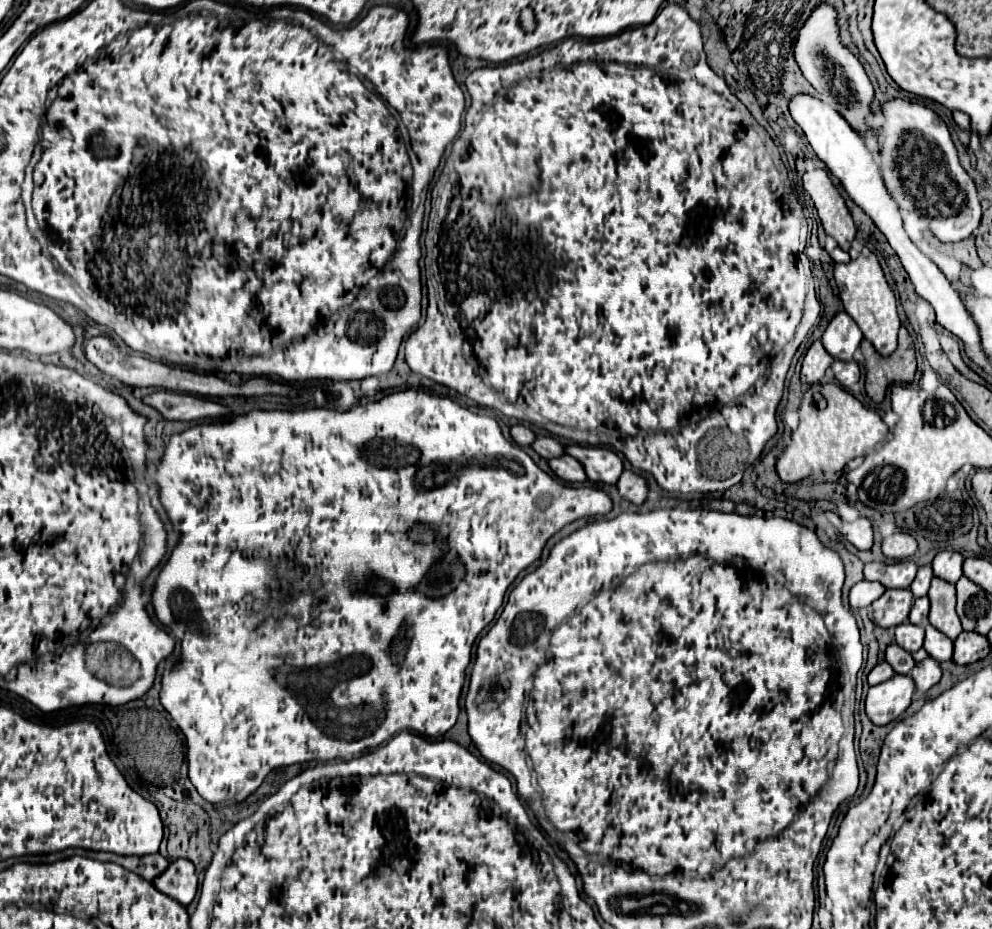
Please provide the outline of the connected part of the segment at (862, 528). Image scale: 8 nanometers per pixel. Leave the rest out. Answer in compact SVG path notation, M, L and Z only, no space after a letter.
M825 512L827 520L851 542L857 550L869 550L873 544L873 528L867 518L857 518L855 522L841 522L835 512Z

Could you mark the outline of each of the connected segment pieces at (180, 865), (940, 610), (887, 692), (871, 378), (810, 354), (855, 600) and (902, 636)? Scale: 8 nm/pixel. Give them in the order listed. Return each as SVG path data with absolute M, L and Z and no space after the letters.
M175 860L169 868L155 878L155 888L173 898L181 906L189 906L197 894L197 874L191 860Z
M933 578L927 596L931 600L929 622L937 630L947 634L951 640L955 640L963 632L961 622L955 614L955 584L945 582L941 578Z
M895 674L891 680L885 680L883 684L877 684L869 688L867 700L865 700L865 712L871 718L873 724L885 726L899 718L911 704L915 686L913 678Z
M901 328L899 346L891 356L881 356L871 342L861 344L865 356L865 390L873 402L883 402L887 386L895 382L913 382L915 376L915 344L907 332Z
M815 340L811 344L811 348L807 350L807 354L803 356L801 382L805 382L805 384L819 382L825 376L825 370L831 366L831 362L833 362L833 356L827 354L821 340Z
M861 580L857 582L851 592L849 592L849 604L851 608L865 608L871 606L871 602L875 602L881 594L885 592L885 588L879 582L869 582L869 580Z
M903 622L895 628L895 640L901 648L905 648L907 652L917 652L919 648L923 648L923 638L925 638L925 630L923 626L911 624L911 622Z

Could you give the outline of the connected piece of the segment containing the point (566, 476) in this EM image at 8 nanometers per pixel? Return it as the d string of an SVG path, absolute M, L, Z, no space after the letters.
M559 456L559 458L553 458L549 460L549 468L553 470L553 474L565 482L583 482L587 476L583 472L583 466L571 458L571 456Z

